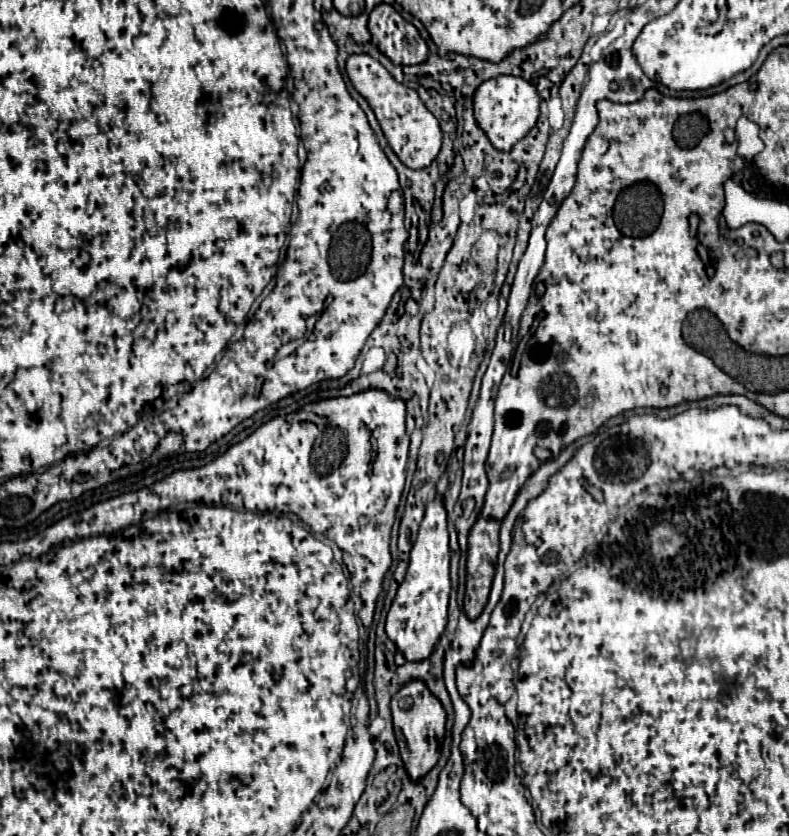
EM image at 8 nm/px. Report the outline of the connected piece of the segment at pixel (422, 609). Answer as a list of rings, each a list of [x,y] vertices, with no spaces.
[[[435,498],[421,522],[417,540],[411,548],[409,568],[403,584],[397,590],[391,610],[387,612],[387,636],[389,640],[407,656],[407,660],[427,660],[431,648],[439,644],[441,634],[447,626],[447,604],[449,604],[449,534],[447,534],[447,514],[443,500]]]

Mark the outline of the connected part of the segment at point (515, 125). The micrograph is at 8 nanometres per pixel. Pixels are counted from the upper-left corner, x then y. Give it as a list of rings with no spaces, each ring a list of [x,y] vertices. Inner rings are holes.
[[[497,76],[485,80],[473,92],[475,120],[497,150],[511,150],[517,140],[527,136],[527,132],[535,128],[539,118],[539,102],[541,100],[537,88],[519,76]]]

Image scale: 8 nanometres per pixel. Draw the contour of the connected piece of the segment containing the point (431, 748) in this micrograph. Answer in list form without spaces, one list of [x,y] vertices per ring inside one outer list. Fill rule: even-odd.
[[[411,680],[393,696],[391,712],[393,712],[393,728],[395,728],[401,760],[405,764],[409,778],[419,782],[423,776],[427,776],[433,770],[433,766],[439,760],[439,744],[443,742],[443,734],[445,734],[445,710],[441,702],[435,696],[431,696],[431,692],[423,682]]]

